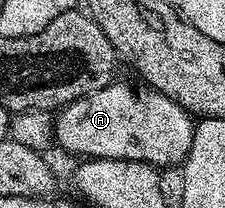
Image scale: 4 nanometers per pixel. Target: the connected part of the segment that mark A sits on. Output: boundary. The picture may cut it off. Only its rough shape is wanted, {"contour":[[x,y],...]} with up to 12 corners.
{"contour":[[110,82],[64,105],[54,141],[77,158],[180,165],[194,117]]}

